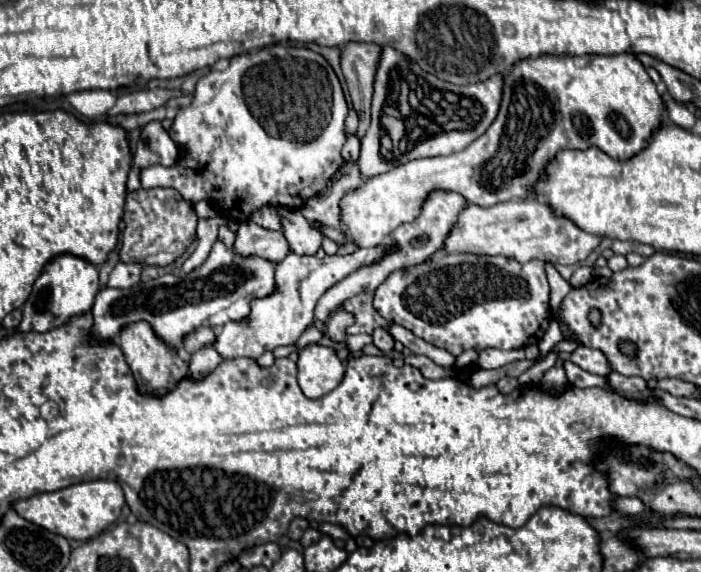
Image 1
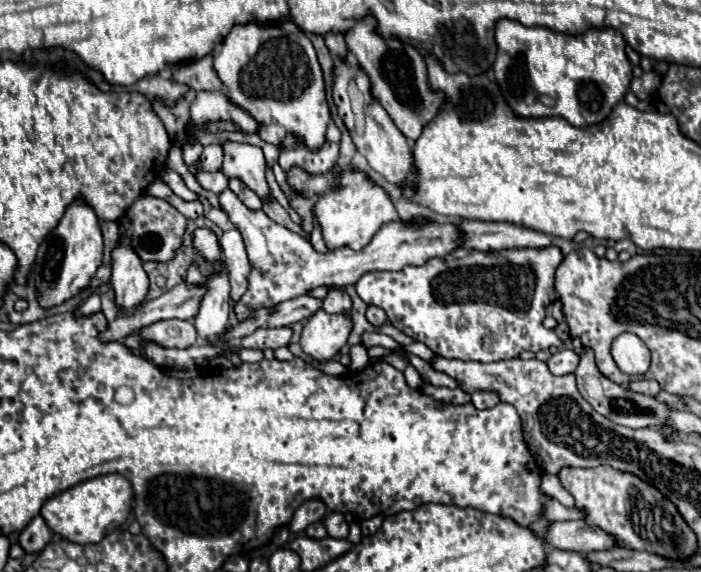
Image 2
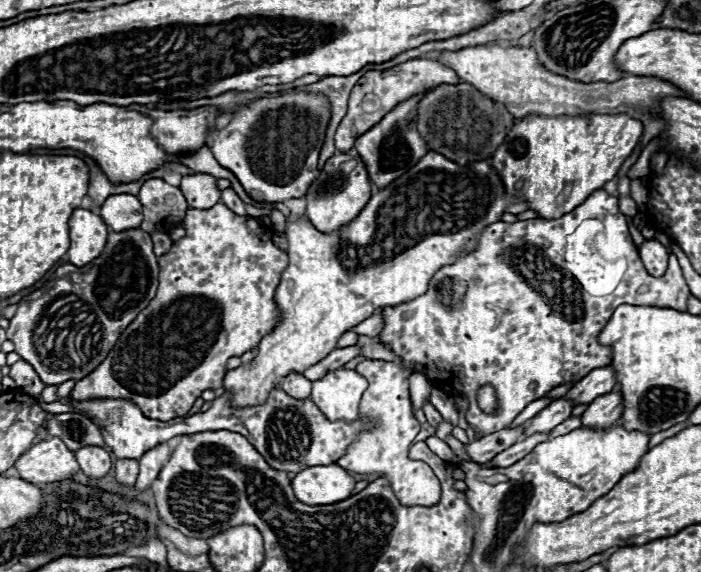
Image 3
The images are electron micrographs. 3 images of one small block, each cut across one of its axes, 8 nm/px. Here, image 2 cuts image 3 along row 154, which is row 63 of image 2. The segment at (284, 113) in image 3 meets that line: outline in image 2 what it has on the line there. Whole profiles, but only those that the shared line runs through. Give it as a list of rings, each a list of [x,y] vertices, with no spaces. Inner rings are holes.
[[[292,22],[236,24],[236,28],[230,30],[230,34],[222,40],[220,46],[214,52],[214,70],[226,84],[228,98],[256,118],[256,122],[260,124],[258,134],[262,140],[280,146],[284,136],[292,132],[300,136],[310,150],[318,150],[326,142],[324,136],[326,126],[330,122],[330,108],[324,94],[324,76],[310,38],[300,28],[296,28],[296,24]]]

